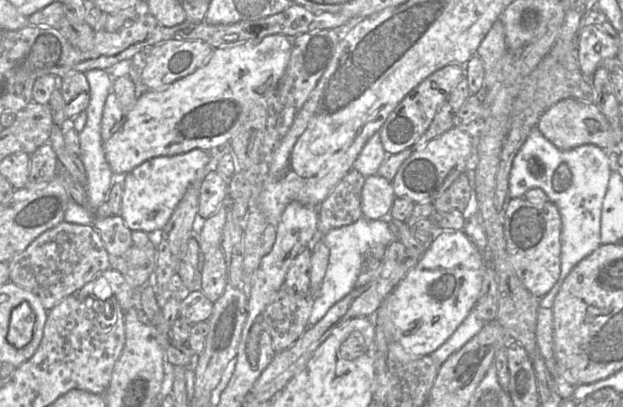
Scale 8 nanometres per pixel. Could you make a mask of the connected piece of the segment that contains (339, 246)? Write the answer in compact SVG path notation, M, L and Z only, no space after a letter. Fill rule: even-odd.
M362 216L350 225L332 229L323 237L323 240L329 248L329 263L322 285L313 297L308 327L315 325L335 303L343 299L355 288L361 268L362 255L369 248L375 246L387 247L397 239L389 228L387 218L370 220Z

